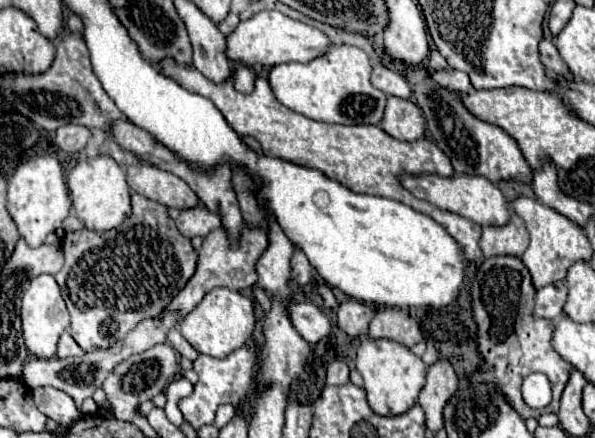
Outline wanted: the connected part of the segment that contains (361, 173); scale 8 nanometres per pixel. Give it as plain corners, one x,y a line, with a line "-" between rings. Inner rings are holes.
167,57
157,63
159,71
171,79
175,79
181,87
187,91
193,91
197,95
203,95
215,103
215,107
221,111
229,127
239,135
239,137
253,137
259,141
263,155
267,157
277,157
277,159
287,159
289,163
317,169
329,179
335,179
337,183
343,183
343,187
355,191
355,193
365,193
365,195
381,195
389,199
397,199
415,211
431,215
437,223
441,223
449,235
453,235
465,253
465,259
479,259
481,249
479,249
479,239
481,239
481,225
461,217
453,215
447,211
441,211
433,207
431,203
415,199
407,189
401,187
399,175
409,173
409,175
421,175
421,173
435,173
441,177
451,177
453,167
447,155
429,139
419,139
419,141
397,141
391,135
387,135
379,125
331,125
331,123
319,123
313,121
301,113
295,113
281,105
269,85
267,77
257,75
255,77
255,89
251,93
239,93
233,83
235,83
235,73
231,71
231,77
225,79
223,83
215,83
195,71
193,65
179,65
175,59

